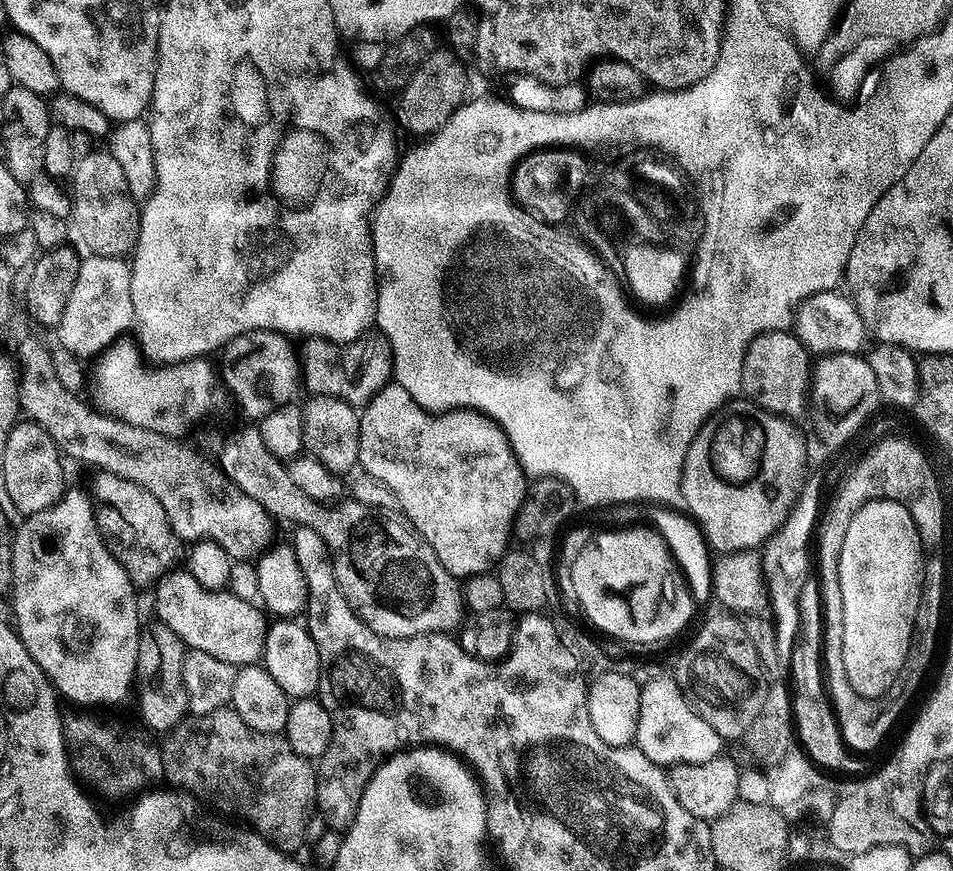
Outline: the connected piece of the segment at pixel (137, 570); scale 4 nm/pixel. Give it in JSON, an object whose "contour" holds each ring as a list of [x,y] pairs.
{"contour":[[[100,472],[97,477],[94,500],[98,505],[96,525],[100,527],[101,536],[107,541],[114,558],[126,570],[133,585],[155,585],[175,565],[172,563],[176,560],[178,547],[174,530],[166,518],[166,510],[162,510],[158,498],[154,498],[150,490],[142,490],[142,486],[126,478],[118,478],[118,474]]]}

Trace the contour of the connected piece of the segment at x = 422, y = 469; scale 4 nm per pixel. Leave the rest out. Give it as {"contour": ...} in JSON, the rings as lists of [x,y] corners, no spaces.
{"contour":[[[395,382],[385,384],[378,394],[371,396],[359,413],[359,467],[394,490],[394,498],[398,498],[404,519],[432,547],[434,554],[438,554],[438,562],[446,566],[449,574],[467,578],[489,571],[509,547],[512,520],[526,495],[525,474],[503,432],[474,410],[453,410],[439,414],[428,412]]]}

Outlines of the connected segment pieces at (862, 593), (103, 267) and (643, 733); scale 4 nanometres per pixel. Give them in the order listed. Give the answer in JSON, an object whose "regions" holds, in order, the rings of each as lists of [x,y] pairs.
{"regions":[[[[887,498],[872,500],[854,514],[846,540],[842,542],[841,560],[838,562],[838,586],[842,590],[838,621],[843,625],[838,655],[843,659],[840,667],[846,670],[850,686],[860,696],[882,695],[894,678],[898,678],[898,672],[906,662],[911,632],[914,630],[915,611],[918,610],[925,559],[926,548],[920,542],[914,518],[901,501]]],[[[88,254],[81,259],[74,290],[70,290],[66,310],[62,310],[62,318],[54,329],[54,335],[60,339],[59,347],[81,358],[96,358],[133,331],[136,319],[134,302],[130,299],[131,273],[129,261],[118,256]]],[[[661,674],[654,682],[641,687],[634,744],[646,758],[650,758],[650,762],[661,766],[710,762],[722,752],[722,741],[714,726],[688,705],[675,679],[667,674]]]]}

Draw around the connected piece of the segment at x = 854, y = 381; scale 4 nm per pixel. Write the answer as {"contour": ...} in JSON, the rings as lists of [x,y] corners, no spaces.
{"contour":[[[821,355],[815,361],[810,385],[810,417],[816,423],[822,443],[829,444],[833,450],[843,449],[852,440],[851,436],[873,419],[872,411],[881,404],[878,379],[863,355]]]}

